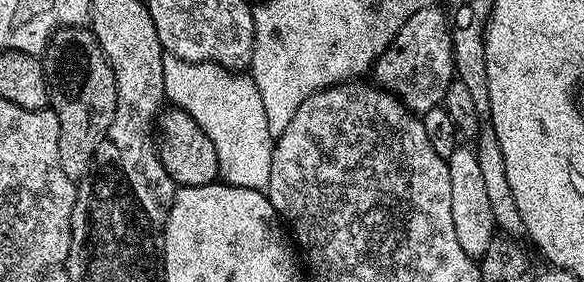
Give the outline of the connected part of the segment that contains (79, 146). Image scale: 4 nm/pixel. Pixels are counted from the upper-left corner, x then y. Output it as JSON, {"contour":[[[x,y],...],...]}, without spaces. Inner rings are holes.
{"contour":[[[85,26],[58,29],[45,46],[43,65],[45,83],[49,85],[48,105],[53,115],[59,120],[59,168],[63,168],[68,178],[80,180],[91,168],[95,152],[105,139],[107,128],[111,128],[111,120],[117,111],[117,81],[113,75],[113,69],[109,66],[107,56],[97,42],[96,36],[93,35],[92,29]]]}

